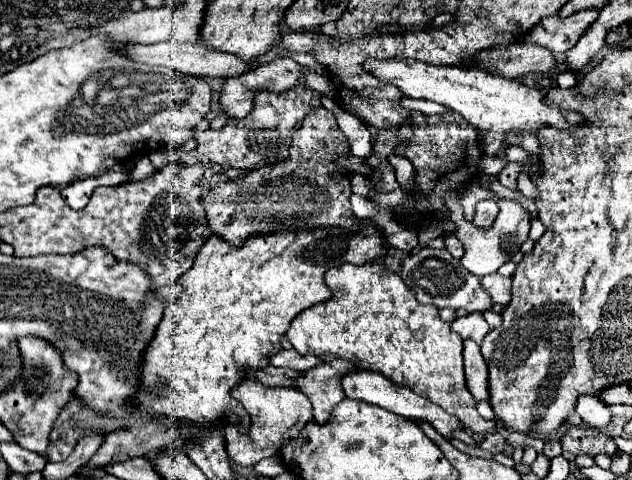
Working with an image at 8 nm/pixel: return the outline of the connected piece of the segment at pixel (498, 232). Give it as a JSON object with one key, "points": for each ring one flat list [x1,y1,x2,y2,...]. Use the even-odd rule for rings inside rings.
{"points":[[456,192,445,194,445,205,450,210,450,219,457,224,455,228,455,236,461,240,465,254,461,258,461,264,475,276,485,276,485,274,493,274,497,272,505,262,509,262,521,248,521,244,527,240,529,236,529,214,521,204,503,200,499,202,499,216,495,220,495,224,491,228,477,228,471,222,463,217,463,208,461,205,461,197]]}

